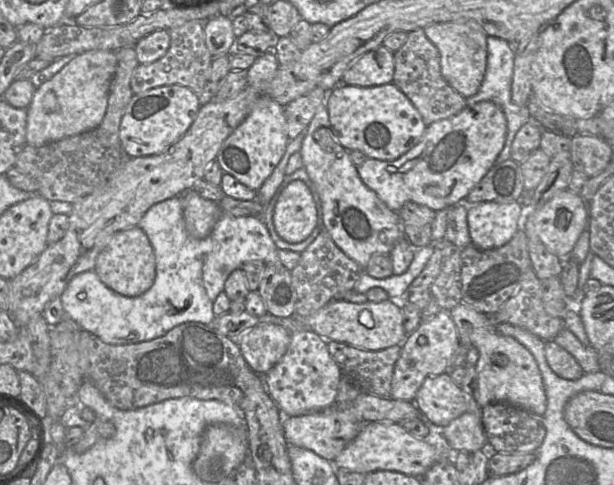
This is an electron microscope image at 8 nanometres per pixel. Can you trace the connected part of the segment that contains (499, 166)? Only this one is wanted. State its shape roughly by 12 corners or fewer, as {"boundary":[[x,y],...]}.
{"boundary":[[495,163],[468,193],[467,205],[516,201],[520,163]]}

